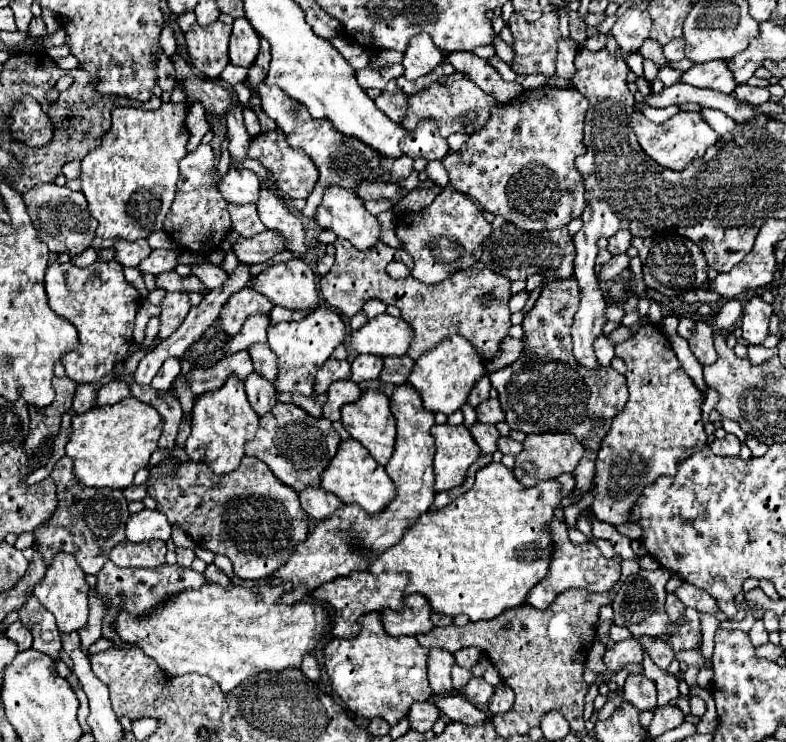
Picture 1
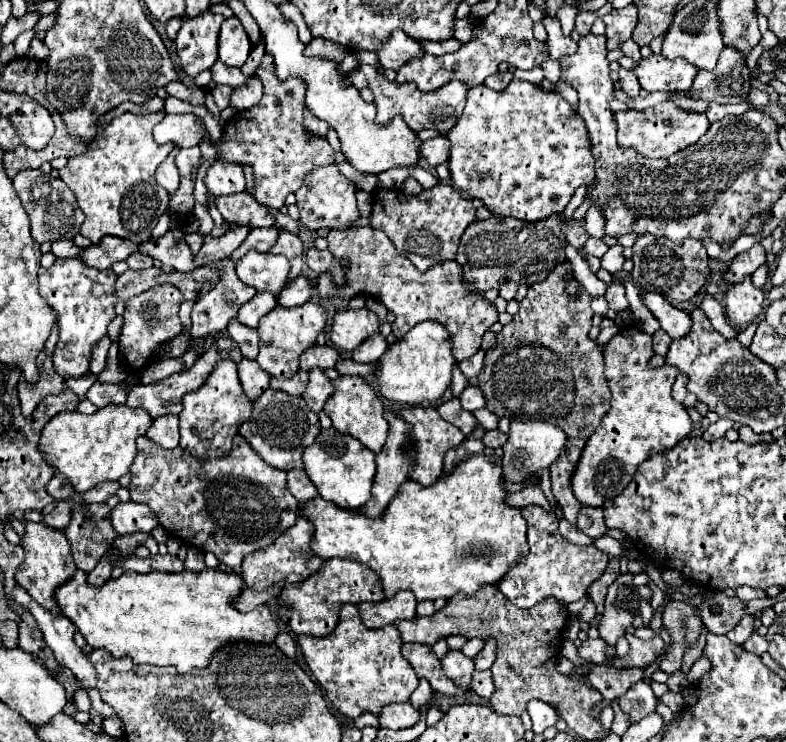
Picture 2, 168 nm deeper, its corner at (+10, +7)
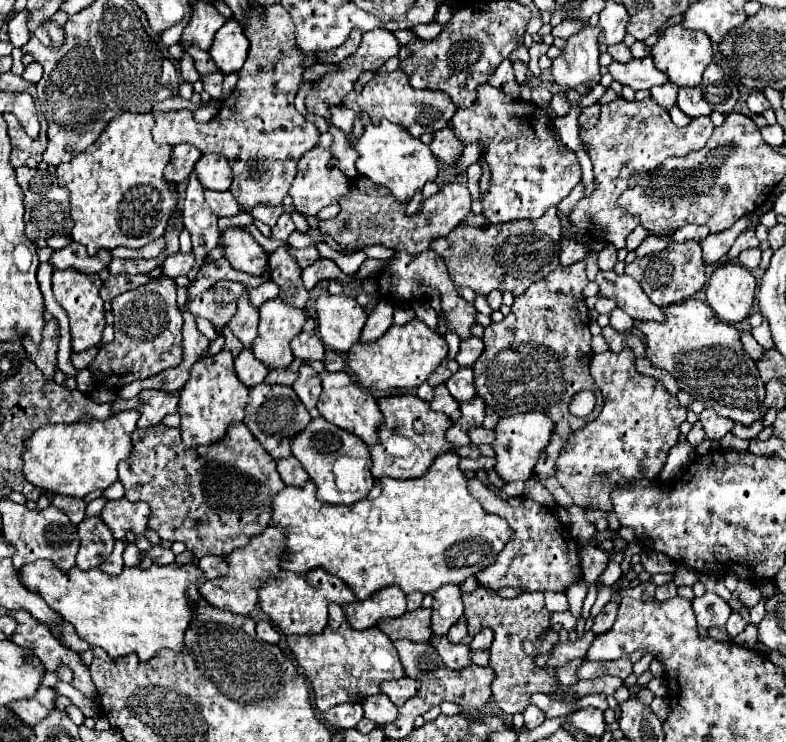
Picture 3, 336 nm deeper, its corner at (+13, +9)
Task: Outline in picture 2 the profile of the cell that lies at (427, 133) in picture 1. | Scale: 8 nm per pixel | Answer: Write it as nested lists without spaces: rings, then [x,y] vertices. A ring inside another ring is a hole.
[[[438,136],[438,138],[422,142],[420,156],[426,158],[430,166],[438,166],[438,164],[442,164],[442,162],[448,160],[448,148],[450,148],[448,138],[446,136]]]

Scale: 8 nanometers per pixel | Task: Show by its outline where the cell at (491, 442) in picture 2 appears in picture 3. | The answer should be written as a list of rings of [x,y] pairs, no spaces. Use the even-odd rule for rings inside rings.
[[[473,428],[469,430],[469,438],[473,444],[491,444],[493,438],[495,438],[495,432],[493,430],[487,430],[487,428]]]

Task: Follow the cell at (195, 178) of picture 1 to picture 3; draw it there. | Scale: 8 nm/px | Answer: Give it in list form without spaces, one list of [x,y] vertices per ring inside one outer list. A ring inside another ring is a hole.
[[[177,144],[173,148],[171,162],[165,168],[165,178],[169,182],[183,182],[183,180],[187,180],[189,174],[193,172],[193,166],[195,166],[195,162],[197,162],[199,156],[201,156],[201,152],[195,146]]]

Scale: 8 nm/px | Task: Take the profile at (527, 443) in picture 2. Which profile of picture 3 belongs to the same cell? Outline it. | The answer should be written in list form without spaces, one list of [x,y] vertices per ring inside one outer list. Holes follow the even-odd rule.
[[[527,412],[527,414],[515,414],[507,418],[499,418],[495,426],[495,442],[491,444],[495,450],[495,470],[501,480],[505,482],[517,482],[517,480],[529,480],[533,476],[533,468],[539,460],[539,452],[549,444],[553,432],[553,422],[545,418],[541,412]]]

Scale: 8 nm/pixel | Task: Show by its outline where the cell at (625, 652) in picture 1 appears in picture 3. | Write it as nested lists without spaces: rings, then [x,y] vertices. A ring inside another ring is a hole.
[[[587,630],[579,640],[571,642],[571,640],[565,640],[565,642],[559,642],[555,644],[549,660],[547,660],[547,666],[549,668],[557,668],[557,666],[563,666],[565,662],[571,662],[571,660],[577,660],[577,658],[585,658],[585,650],[589,648],[589,642],[593,642],[595,634],[591,630]]]

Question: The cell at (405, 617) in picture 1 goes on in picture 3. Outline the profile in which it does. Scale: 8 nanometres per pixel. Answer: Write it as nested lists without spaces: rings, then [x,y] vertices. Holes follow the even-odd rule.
[[[397,586],[383,588],[367,600],[355,600],[343,606],[347,622],[355,630],[365,630],[377,624],[381,618],[397,618],[405,614],[405,594]]]

